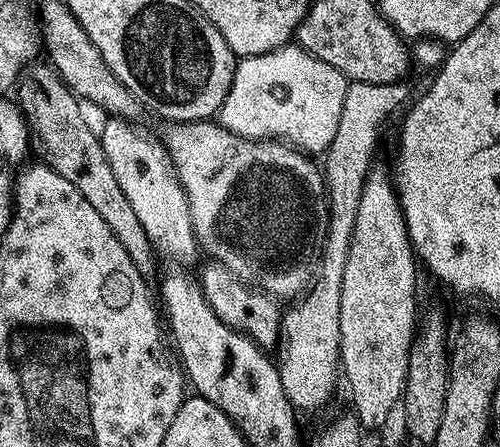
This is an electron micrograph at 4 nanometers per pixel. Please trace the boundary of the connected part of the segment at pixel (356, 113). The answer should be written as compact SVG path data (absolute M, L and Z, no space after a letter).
M406 80L388 84L350 82L344 95L336 136L328 144L321 159L327 214L326 247L322 250L322 263L319 266L317 263L316 273L308 289L297 301L287 305L290 306L287 310L285 307L276 347L280 384L284 384L284 396L288 396L295 411L320 409L329 400L334 390L334 381L339 381L340 288L344 280L344 260L348 256L348 244L356 224L356 208L360 208L360 196L364 192L366 178L375 165L374 148L378 144L378 132L386 116L393 110L401 111L411 101L412 93L408 83Z

